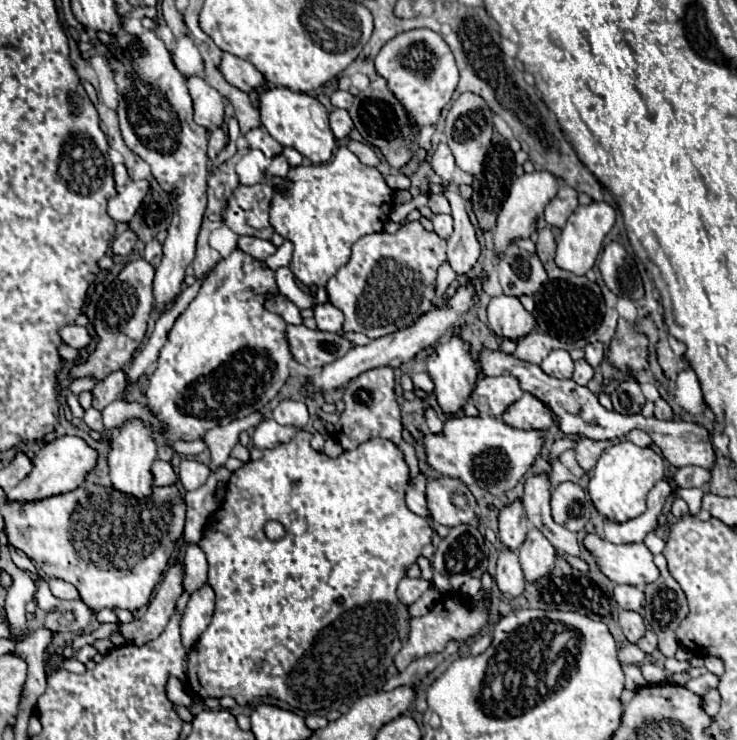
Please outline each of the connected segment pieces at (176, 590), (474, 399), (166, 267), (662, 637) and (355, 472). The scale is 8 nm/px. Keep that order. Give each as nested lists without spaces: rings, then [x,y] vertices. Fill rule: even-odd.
[[[171,565],[163,577],[163,583],[159,585],[155,597],[149,603],[147,613],[141,619],[133,619],[131,623],[119,623],[121,635],[127,639],[127,643],[133,643],[137,647],[157,639],[165,625],[169,623],[169,617],[173,615],[173,607],[177,597],[183,593],[181,587],[183,579],[183,567]]]
[[[509,375],[483,377],[477,381],[477,387],[471,395],[471,403],[481,411],[481,415],[489,413],[491,417],[499,417],[521,395],[523,389],[517,377],[509,377]]]
[[[145,31],[139,35],[139,47],[141,51],[121,53],[119,57],[111,49],[107,55],[107,65],[113,71],[117,89],[119,89],[119,127],[123,141],[127,147],[137,153],[149,167],[157,183],[169,197],[173,197],[173,219],[167,229],[167,239],[163,243],[163,261],[157,267],[155,281],[153,281],[153,295],[155,295],[155,307],[163,311],[169,301],[173,301],[181,293],[181,283],[185,277],[185,269],[191,265],[195,257],[195,241],[201,227],[201,219],[207,207],[207,135],[209,131],[199,127],[193,121],[193,103],[187,93],[187,79],[179,73],[179,69],[173,65],[171,55],[167,53],[163,41],[153,33]]]
[[[663,555],[653,557],[655,565],[661,569],[661,577],[645,587],[645,623],[659,639],[659,651],[665,657],[675,657],[679,647],[675,639],[675,629],[689,615],[687,597],[667,569]]]
[[[299,431],[293,441],[279,445],[275,449],[265,449],[263,459],[249,461],[243,467],[239,467],[239,471],[233,471],[231,479],[227,481],[227,491],[225,491],[223,503],[219,505],[215,515],[205,525],[201,541],[197,543],[197,545],[201,545],[203,553],[207,555],[207,561],[209,561],[207,585],[215,591],[213,621],[205,629],[205,633],[199,637],[195,647],[189,651],[187,679],[189,679],[193,693],[199,695],[201,699],[233,697],[241,707],[247,707],[253,699],[267,695],[267,697],[285,701],[293,709],[301,709],[303,713],[317,713],[321,709],[331,707],[331,703],[335,703],[337,699],[347,697],[349,693],[357,691],[363,685],[363,681],[371,683],[371,681],[383,677],[387,667],[393,663],[393,657],[403,647],[403,635],[409,629],[407,627],[409,615],[407,615],[407,607],[397,599],[395,589],[397,589],[399,581],[405,577],[407,567],[413,565],[417,561],[417,557],[421,555],[421,549],[427,543],[431,543],[431,535],[433,535],[429,521],[425,517],[417,517],[405,505],[405,487],[409,481],[409,465],[405,463],[403,451],[397,445],[393,445],[391,441],[373,439],[373,441],[359,445],[353,451],[345,451],[337,459],[331,459],[325,453],[311,449],[309,441],[311,441],[311,433]],[[269,521],[279,521],[285,527],[285,535],[279,541],[269,541],[265,537],[263,529]],[[259,659],[263,659],[267,663],[267,669],[263,669],[261,673],[255,671],[255,661],[259,661]],[[275,665],[281,665],[285,671],[285,675],[279,679],[269,677],[269,669]]]

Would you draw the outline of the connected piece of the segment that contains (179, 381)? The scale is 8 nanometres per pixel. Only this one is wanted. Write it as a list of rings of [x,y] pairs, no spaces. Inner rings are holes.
[[[235,249],[205,275],[197,297],[177,317],[167,343],[159,353],[159,365],[147,383],[147,401],[155,415],[167,425],[169,435],[165,437],[169,441],[195,441],[207,429],[261,411],[289,379],[289,363],[293,361],[293,355],[289,353],[289,341],[285,337],[287,325],[277,313],[265,309],[261,293],[279,293],[275,271],[263,261],[249,257],[249,253]]]

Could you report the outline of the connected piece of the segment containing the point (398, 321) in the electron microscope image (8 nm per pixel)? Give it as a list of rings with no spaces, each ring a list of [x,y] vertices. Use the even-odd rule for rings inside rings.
[[[411,221],[403,225],[397,233],[373,233],[361,237],[353,245],[349,261],[327,283],[329,303],[341,309],[345,315],[343,331],[345,333],[357,331],[357,333],[365,333],[371,339],[379,339],[389,333],[395,333],[397,329],[413,325],[417,317],[429,313],[429,309],[433,309],[431,301],[435,297],[437,269],[447,261],[445,247],[447,241],[439,237],[435,231],[427,231],[419,221]]]

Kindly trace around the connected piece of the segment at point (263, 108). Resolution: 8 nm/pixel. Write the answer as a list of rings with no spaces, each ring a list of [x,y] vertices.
[[[287,87],[263,89],[259,97],[261,97],[261,103],[259,103],[261,125],[269,131],[273,139],[277,139],[283,147],[297,149],[303,157],[307,157],[315,165],[321,165],[333,157],[335,137],[329,129],[327,109],[315,97],[305,93],[295,93]]]

